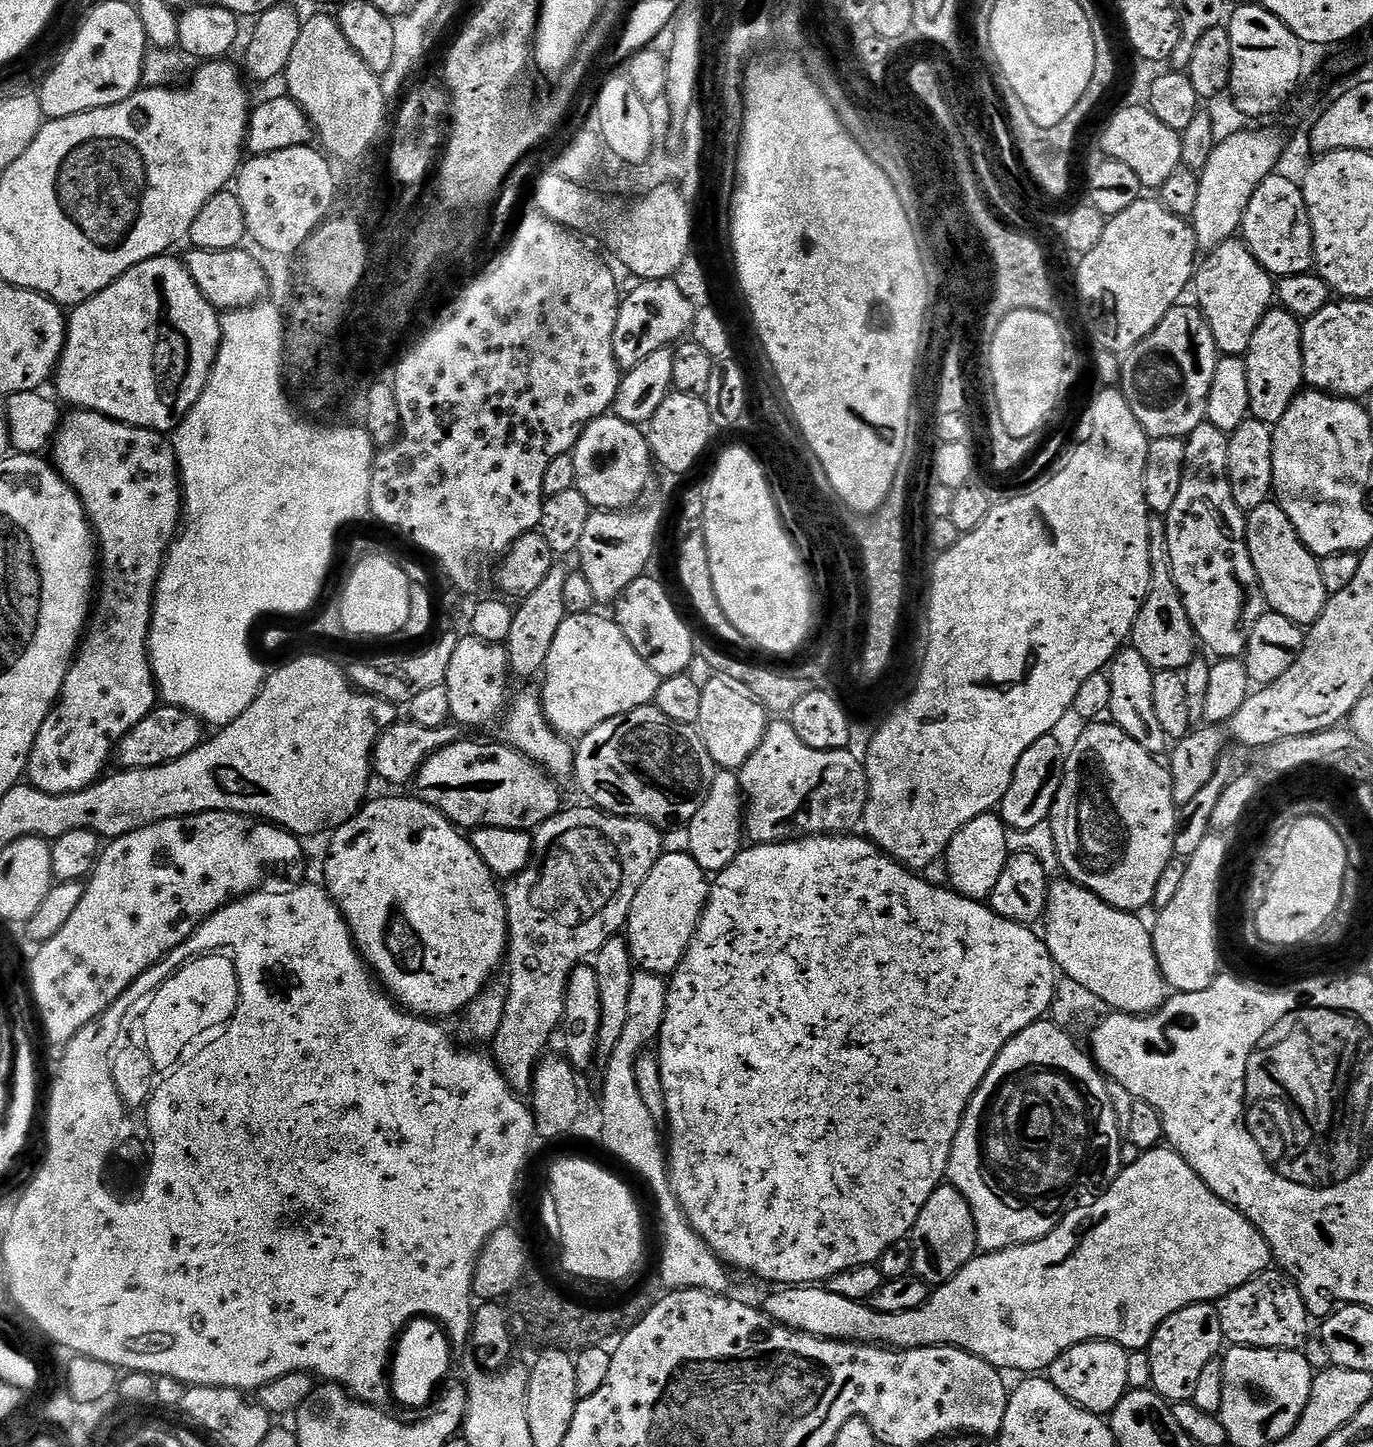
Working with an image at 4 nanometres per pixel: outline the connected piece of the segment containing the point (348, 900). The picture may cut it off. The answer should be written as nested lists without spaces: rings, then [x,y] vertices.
[[[408,794],[408,796],[384,796],[381,800],[375,800],[375,798],[369,799],[365,803],[364,807],[360,809],[360,812],[354,818],[350,818],[350,822],[346,822],[342,827],[335,829],[331,833],[330,839],[332,841],[328,844],[328,857],[324,860],[324,880],[328,892],[332,895],[332,901],[340,907],[340,913],[344,916],[344,921],[348,923],[348,929],[352,931],[352,941],[356,943],[356,950],[360,953],[365,964],[374,973],[375,979],[379,981],[381,985],[390,993],[393,1000],[397,1004],[403,1006],[407,1011],[425,1018],[444,1018],[440,1016],[452,1016],[455,1012],[457,1014],[463,1013],[468,1003],[483,990],[488,984],[488,979],[496,972],[496,967],[503,965],[506,960],[506,953],[508,951],[508,915],[506,914],[506,906],[504,905],[504,898],[501,889],[496,889],[496,883],[498,883],[497,877],[493,875],[492,871],[487,868],[486,862],[479,857],[479,854],[475,852],[475,848],[472,845],[471,839],[461,829],[457,828],[452,821],[447,820],[442,813],[439,812],[434,806],[430,806],[424,800],[416,799],[415,795]]]

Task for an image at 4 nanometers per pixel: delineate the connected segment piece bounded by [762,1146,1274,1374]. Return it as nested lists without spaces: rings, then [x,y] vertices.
[[[1161,1146],[1152,1148],[1148,1152],[1141,1152],[1138,1162],[1123,1165],[1118,1178],[1107,1190],[1101,1192],[1091,1202],[1081,1203],[1066,1213],[1062,1222],[1058,1222],[1058,1226],[1054,1226],[1054,1230],[1050,1230],[1050,1234],[1046,1234],[1041,1240],[1019,1244],[1013,1248],[1003,1248],[1001,1252],[984,1252],[976,1255],[966,1267],[958,1270],[958,1274],[954,1274],[954,1278],[939,1285],[918,1310],[906,1310],[902,1314],[882,1314],[867,1303],[842,1298],[842,1294],[829,1292],[824,1286],[777,1287],[772,1290],[776,1292],[769,1294],[768,1301],[762,1304],[762,1308],[779,1324],[785,1324],[796,1332],[820,1336],[823,1340],[846,1340],[861,1344],[879,1344],[889,1348],[929,1348],[935,1344],[949,1344],[951,1348],[966,1350],[1001,1370],[1013,1368],[1016,1372],[1024,1372],[1020,1374],[1040,1374],[1048,1369],[1063,1352],[1070,1350],[1076,1344],[1085,1344],[1087,1340],[1111,1340],[1113,1344],[1121,1344],[1129,1350],[1147,1349],[1152,1342],[1152,1335],[1158,1330],[1158,1326],[1162,1326],[1162,1322],[1166,1322],[1166,1318],[1170,1318],[1170,1314],[1178,1314],[1178,1310],[1186,1306],[1220,1301],[1226,1294],[1238,1290],[1238,1286],[1269,1271],[1273,1260],[1272,1251],[1268,1248],[1264,1235],[1237,1208],[1231,1208],[1225,1200],[1213,1194],[1204,1185],[1197,1172],[1175,1150]]]

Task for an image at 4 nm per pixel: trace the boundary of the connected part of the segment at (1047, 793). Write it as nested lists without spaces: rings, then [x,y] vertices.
[[[1055,735],[1043,736],[1018,758],[1018,766],[1014,770],[1014,778],[1010,782],[1010,790],[1002,798],[998,815],[1011,830],[1031,830],[1033,826],[1049,823],[1052,807],[1064,777],[1066,759],[1065,745],[1056,741]]]

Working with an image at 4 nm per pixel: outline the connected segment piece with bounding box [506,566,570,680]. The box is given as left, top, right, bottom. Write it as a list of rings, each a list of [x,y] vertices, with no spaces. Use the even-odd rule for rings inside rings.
[[[553,566],[550,574],[542,578],[538,590],[519,601],[514,611],[514,626],[510,626],[510,638],[506,641],[508,662],[513,677],[521,676],[528,680],[531,676],[539,677],[544,671],[546,658],[550,654],[550,642],[554,642],[554,634],[558,634],[558,626],[562,626],[568,615],[565,602],[566,578],[569,569]]]

